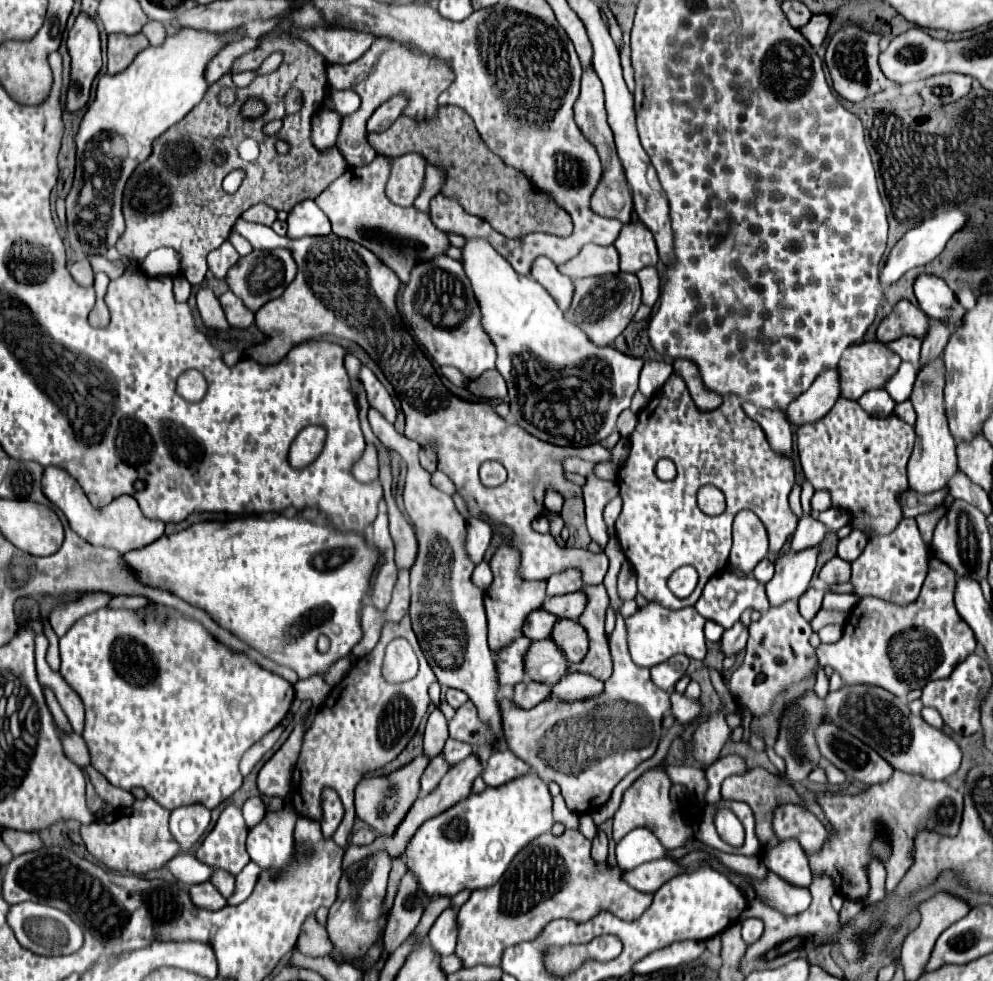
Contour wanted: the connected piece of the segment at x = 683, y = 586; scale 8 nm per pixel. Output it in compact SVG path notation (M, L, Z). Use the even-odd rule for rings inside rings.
M692 566L677 569L668 580L668 587L679 598L686 598L695 589L698 573Z

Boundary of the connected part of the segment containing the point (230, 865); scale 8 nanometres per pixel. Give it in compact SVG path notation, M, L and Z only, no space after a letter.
M227 806L221 812L215 828L195 852L197 860L237 876L249 862L249 854L245 850L247 830L249 828L241 816L241 810L237 806Z

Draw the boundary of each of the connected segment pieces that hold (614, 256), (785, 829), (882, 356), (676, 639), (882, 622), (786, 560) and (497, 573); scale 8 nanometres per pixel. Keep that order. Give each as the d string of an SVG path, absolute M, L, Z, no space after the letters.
M585 244L585 248L581 248L581 252L573 260L567 260L565 264L559 264L557 268L571 280L587 278L587 276L617 274L619 272L619 254L615 250L615 246Z
M797 804L777 808L773 816L773 830L777 838L797 838L807 852L817 852L817 848L825 844L827 836L825 826L805 808L797 808Z
M871 340L849 346L839 360L841 396L859 400L867 390L883 388L899 364L901 358L883 342Z
M647 602L647 606L639 608L633 616L625 618L627 646L629 646L631 660L637 666L645 666L645 668L653 668L675 654L687 654L689 658L703 660L705 658L703 624L705 618L699 616L699 612L693 606L673 612L669 608L661 608L661 604Z
M933 556L915 602L889 604L873 596L861 598L849 612L841 640L817 648L819 664L837 670L845 684L875 684L899 698L905 698L915 688L925 688L929 680L947 678L977 648L973 630L955 610L953 590L955 572Z
M805 548L805 552L787 552L775 560L775 576L767 582L767 598L771 606L801 598L815 572L817 554L819 548Z
M499 548L491 558L491 570L493 570L493 584L489 590L485 590L485 610L487 610L487 622L489 622L489 648L497 652L499 648L507 646L515 638L519 638L523 632L523 622L529 612L539 610L545 600L545 580L521 580L519 574L521 556L517 556L517 548Z

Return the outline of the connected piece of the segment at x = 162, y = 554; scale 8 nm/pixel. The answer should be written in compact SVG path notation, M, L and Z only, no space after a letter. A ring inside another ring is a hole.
M249 516L249 518L235 518L235 520L229 520L229 522L197 522L197 524L191 524L189 528L185 528L181 532L175 532L175 534L169 534L169 536L161 536L159 540L155 540L153 544L147 544L145 548L139 548L139 550L133 550L133 552L125 552L125 554L121 554L121 558L123 558L123 564L133 572L133 576L141 584L149 584L153 588L161 588L161 590L173 592L175 596L181 596L181 600L185 600L187 604L207 612L221 628L233 632L239 640L247 642L251 648L261 652L265 658L295 670L297 676L303 680L303 678L309 678L313 674L323 674L335 660L339 660L341 656L347 656L353 650L353 646L361 640L361 636L363 636L361 620L359 620L361 602L363 602L363 598L365 598L365 594L369 590L369 576L373 572L375 562L379 560L379 552L369 542L365 542L361 536L357 536L357 534L341 534L341 532L333 530L329 524L317 526L317 524L313 524L309 520L303 520L303 518L297 518L297 516L295 518L275 516L273 520L263 520L263 518ZM321 634L325 634L331 640L331 648L325 654L317 650L317 638Z

